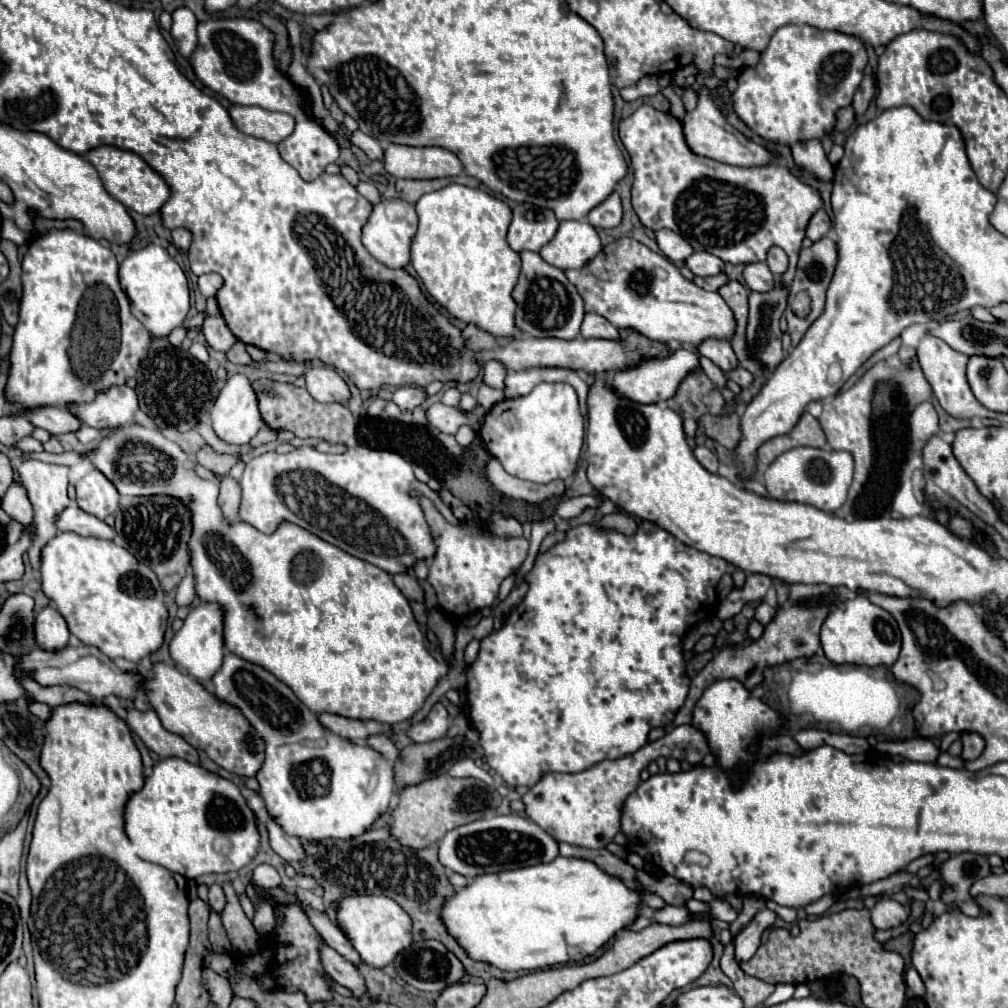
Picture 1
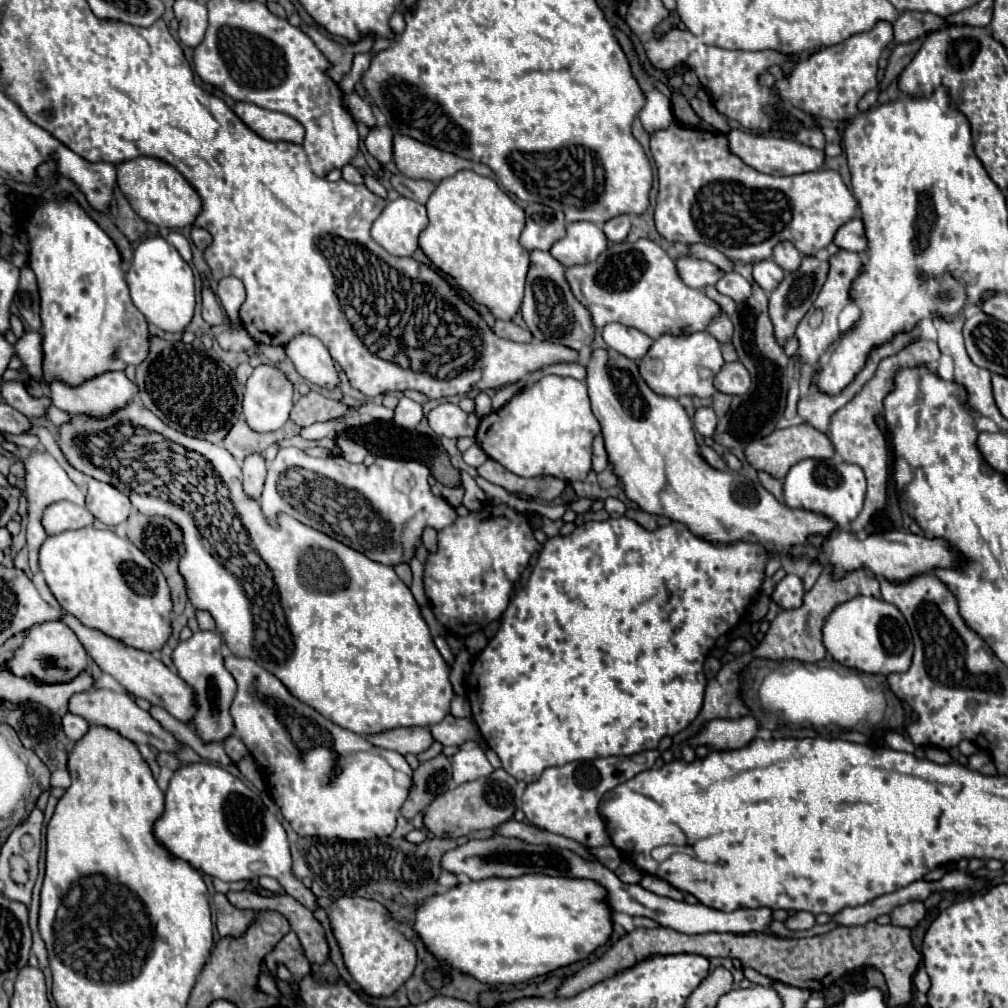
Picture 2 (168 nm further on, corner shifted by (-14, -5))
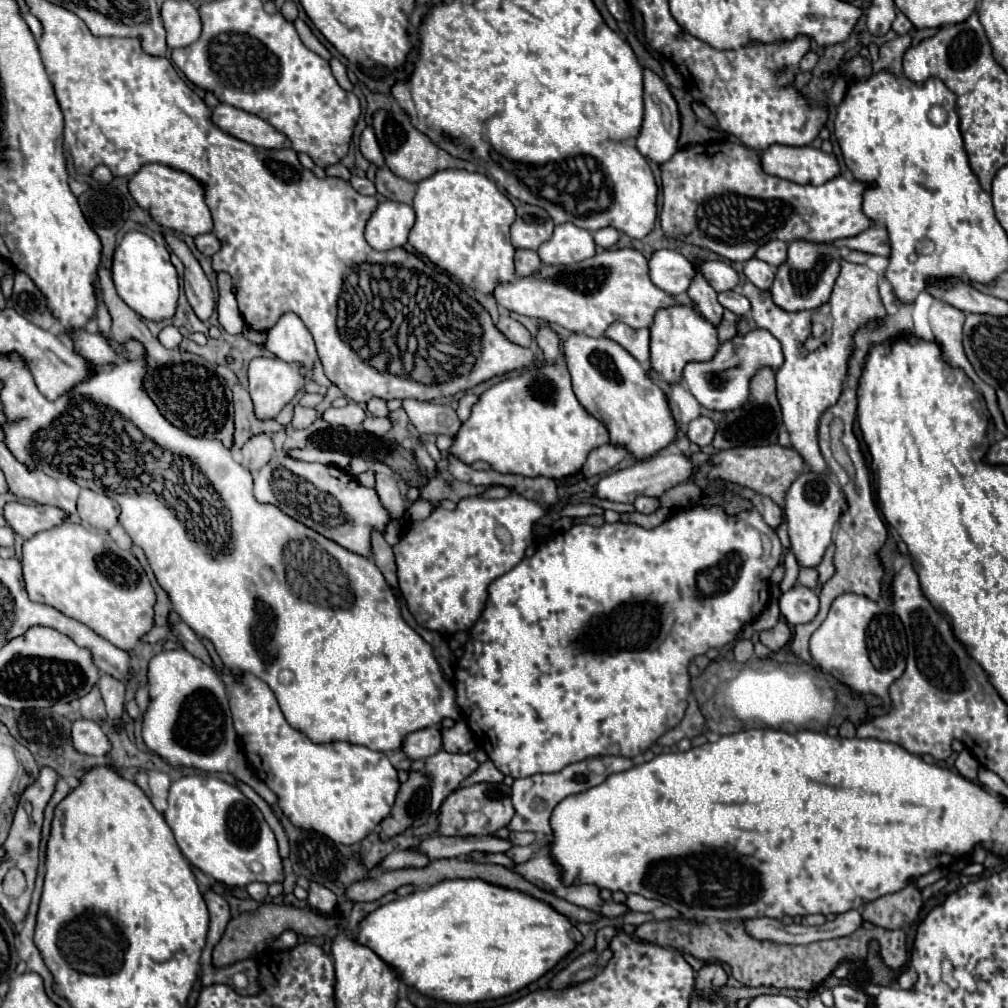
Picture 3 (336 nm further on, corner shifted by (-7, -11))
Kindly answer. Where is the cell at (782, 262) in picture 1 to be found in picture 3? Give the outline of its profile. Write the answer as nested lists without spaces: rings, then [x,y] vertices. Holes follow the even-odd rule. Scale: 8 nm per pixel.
[[[770,241],[768,245],[764,245],[764,247],[760,247],[756,251],[756,257],[766,261],[772,267],[780,267],[786,261],[786,257],[788,257],[788,243],[784,243],[784,241]]]

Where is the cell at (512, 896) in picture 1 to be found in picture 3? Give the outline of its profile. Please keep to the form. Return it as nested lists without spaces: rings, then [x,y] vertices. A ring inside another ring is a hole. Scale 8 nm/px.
[[[482,879],[442,881],[430,889],[420,889],[390,901],[370,913],[360,923],[358,933],[358,941],[392,965],[410,987],[422,995],[450,1003],[488,1001],[516,993],[548,973],[560,959],[574,951],[582,939],[578,927],[546,901]]]

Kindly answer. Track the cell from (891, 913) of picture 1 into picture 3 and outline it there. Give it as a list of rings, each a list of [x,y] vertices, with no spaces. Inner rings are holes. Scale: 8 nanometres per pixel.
[[[910,883],[900,893],[890,893],[876,901],[870,901],[862,911],[862,917],[884,929],[898,929],[902,925],[914,923],[920,907],[922,907],[920,891],[916,889],[914,883]],[[896,915],[900,915],[902,921],[894,921]]]

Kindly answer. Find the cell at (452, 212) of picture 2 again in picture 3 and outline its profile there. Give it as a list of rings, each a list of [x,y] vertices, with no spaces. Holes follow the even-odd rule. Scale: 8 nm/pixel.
[[[458,169],[440,171],[418,183],[418,191],[412,207],[416,211],[416,223],[410,229],[408,243],[418,253],[426,255],[434,265],[458,277],[466,287],[482,295],[494,295],[496,285],[516,279],[514,247],[510,243],[510,225],[514,223],[516,213],[510,199],[496,187],[492,179],[480,173],[468,173]]]

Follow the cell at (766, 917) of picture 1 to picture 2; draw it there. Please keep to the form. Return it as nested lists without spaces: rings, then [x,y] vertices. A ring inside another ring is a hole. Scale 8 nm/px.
[[[801,911],[801,913],[795,913],[793,917],[789,917],[787,921],[785,921],[785,925],[789,927],[789,929],[811,929],[813,925],[815,925],[815,915],[813,913],[805,913],[805,911]]]

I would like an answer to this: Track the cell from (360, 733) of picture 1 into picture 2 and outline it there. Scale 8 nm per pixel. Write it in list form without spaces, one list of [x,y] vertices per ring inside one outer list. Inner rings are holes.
[[[399,727],[379,735],[369,735],[367,739],[377,747],[391,749],[401,755],[407,755],[407,753],[417,755],[421,751],[427,751],[435,741],[427,727]]]

